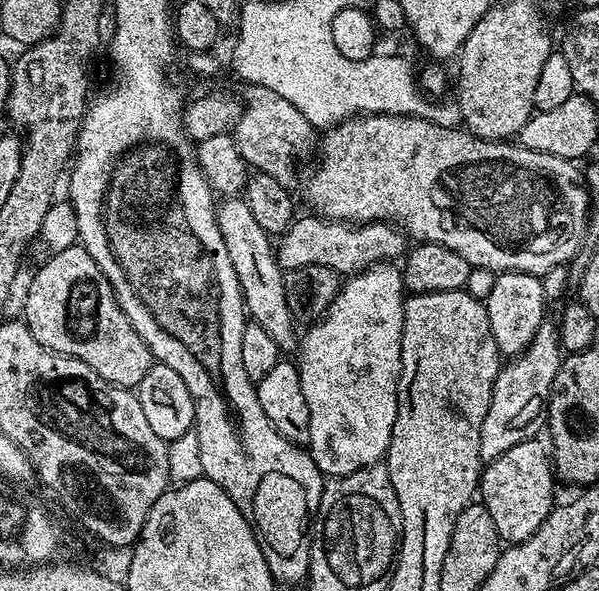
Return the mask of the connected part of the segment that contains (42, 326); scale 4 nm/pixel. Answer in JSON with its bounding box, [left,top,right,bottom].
[24,244,152,390]

